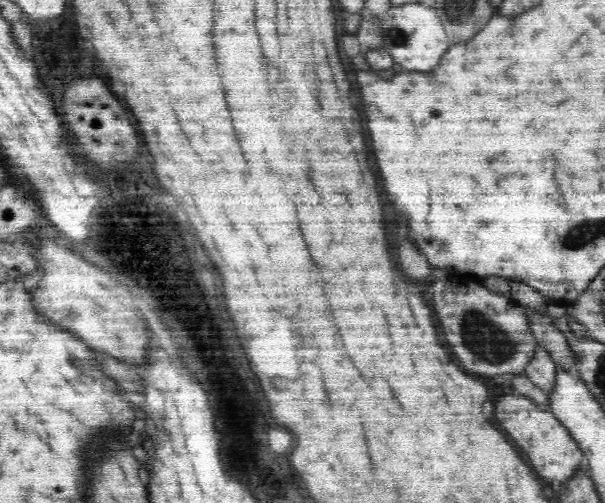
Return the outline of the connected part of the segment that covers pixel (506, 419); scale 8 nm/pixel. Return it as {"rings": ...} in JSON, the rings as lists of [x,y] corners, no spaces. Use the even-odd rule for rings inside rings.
{"rings":[[[512,392],[497,400],[495,418],[499,420],[499,426],[509,434],[509,438],[523,450],[523,454],[529,458],[531,466],[537,470],[537,474],[541,478],[567,482],[579,470],[579,464],[581,464],[581,460],[584,460],[583,451],[567,428],[549,409],[542,409],[531,399]]]}

